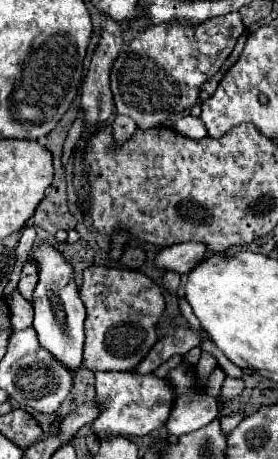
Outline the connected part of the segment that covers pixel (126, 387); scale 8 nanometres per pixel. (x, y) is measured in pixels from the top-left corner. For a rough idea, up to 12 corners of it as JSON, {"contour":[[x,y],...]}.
{"contour":[[95,373],[93,433],[147,435],[175,389],[155,373]]}

